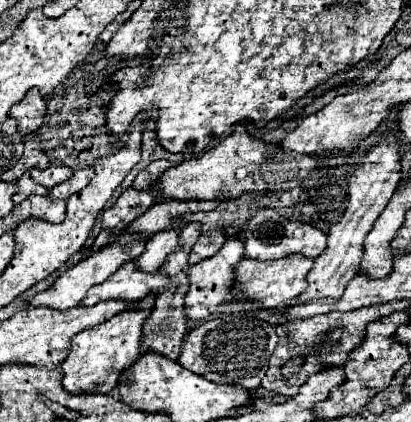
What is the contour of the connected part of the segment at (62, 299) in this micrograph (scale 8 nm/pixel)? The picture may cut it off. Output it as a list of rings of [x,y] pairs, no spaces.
[[[128,234],[120,236],[116,242],[108,244],[104,250],[100,250],[100,252],[96,252],[94,256],[88,256],[88,258],[84,258],[82,262],[78,262],[78,264],[74,264],[72,268],[68,268],[68,270],[56,280],[56,284],[54,284],[52,288],[48,288],[48,290],[36,294],[30,304],[32,304],[32,306],[50,306],[50,308],[58,308],[58,310],[66,310],[66,308],[70,308],[70,306],[78,306],[78,304],[82,302],[82,298],[86,296],[86,292],[88,292],[94,284],[104,282],[104,280],[106,280],[108,276],[112,276],[124,262],[134,260],[134,258],[140,254],[140,248],[142,248],[142,246],[144,246],[144,242],[142,242],[140,238],[136,238],[136,236],[128,236]]]

